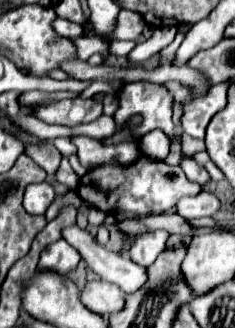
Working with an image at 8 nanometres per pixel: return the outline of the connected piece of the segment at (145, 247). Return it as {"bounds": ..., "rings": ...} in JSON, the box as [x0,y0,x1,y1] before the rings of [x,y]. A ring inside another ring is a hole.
{"bounds":[130,230,170,266],"rings":[[[166,230],[138,234],[130,246],[130,258],[140,266],[152,264],[156,260],[156,256],[166,250],[168,238],[170,238],[170,232],[166,232]]]}

